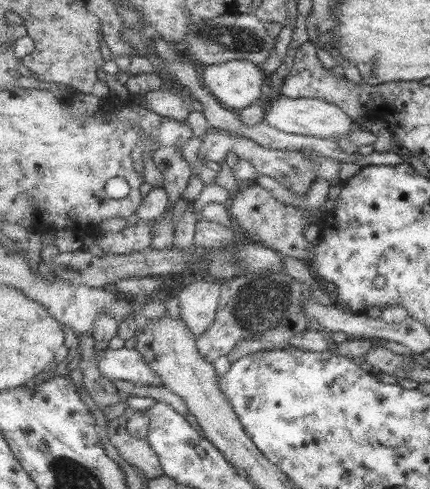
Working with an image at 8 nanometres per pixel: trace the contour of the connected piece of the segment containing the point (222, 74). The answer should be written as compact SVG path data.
M232 60L201 69L206 88L222 104L239 112L262 99L269 76L258 64L248 60Z

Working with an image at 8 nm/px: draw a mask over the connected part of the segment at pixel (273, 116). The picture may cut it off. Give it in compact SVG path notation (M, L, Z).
M283 96L268 104L268 107L265 108L264 121L287 134L336 140L341 137L349 137L353 124L356 124L341 107L325 99L291 99Z

